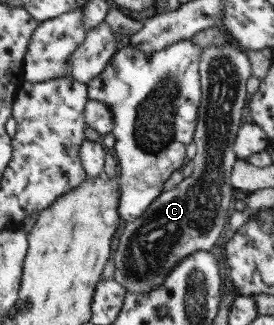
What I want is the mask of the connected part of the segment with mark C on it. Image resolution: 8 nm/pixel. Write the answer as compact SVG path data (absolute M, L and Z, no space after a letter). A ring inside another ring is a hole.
M213 45L201 49L198 62L200 97L198 115L193 133L193 143L196 145L190 176L168 191L162 190L156 199L142 212L140 217L130 223L125 223L118 239L116 250L112 253L114 266L113 280L125 291L142 293L158 287L164 281L169 271L186 256L196 251L215 251L220 231L226 225L226 219L231 211L233 187L229 177L233 163L237 160L232 145L237 129L244 117L248 94L244 85L251 75L250 64L245 51L234 45Z

